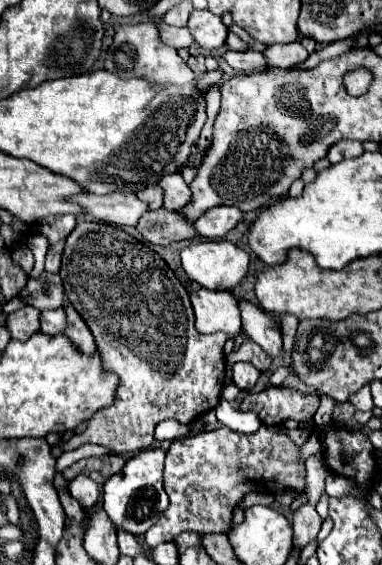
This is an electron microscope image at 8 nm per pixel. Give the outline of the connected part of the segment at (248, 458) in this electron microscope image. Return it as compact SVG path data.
M220 427L214 431L204 431L192 437L176 439L172 441L168 453L166 453L166 465L164 465L164 489L168 493L170 505L162 513L162 517L156 521L154 527L144 533L146 545L156 547L166 541L174 541L176 535L184 531L196 531L196 533L226 533L230 529L232 511L238 505L238 501L244 497L244 493L280 493L288 489L304 489L304 465L296 463L298 459L298 447L284 435L280 435L276 429L260 427L256 433L244 435L238 431L232 431L228 427Z

